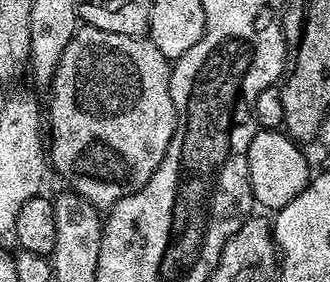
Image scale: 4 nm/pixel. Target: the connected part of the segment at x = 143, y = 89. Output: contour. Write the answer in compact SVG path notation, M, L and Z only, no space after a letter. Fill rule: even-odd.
M82 24L74 33L71 43L67 43L67 47L63 51L63 59L59 59L59 67L53 76L51 86L51 94L53 93L53 102L50 103L49 109L47 105L47 125L53 128L53 138L47 141L47 157L57 168L57 173L66 181L68 188L77 196L87 199L90 204L96 207L111 207L119 199L123 199L127 195L131 195L135 191L139 191L147 183L147 179L151 179L151 175L155 171L155 167L159 167L159 163L163 159L163 155L167 151L167 147L173 138L173 132L177 126L177 112L173 106L171 99L171 91L169 90L169 75L171 72L171 62L165 58L163 51L159 51L159 47L155 47L155 43L145 37L128 37L127 35L115 35L111 31L99 31L95 27Z

